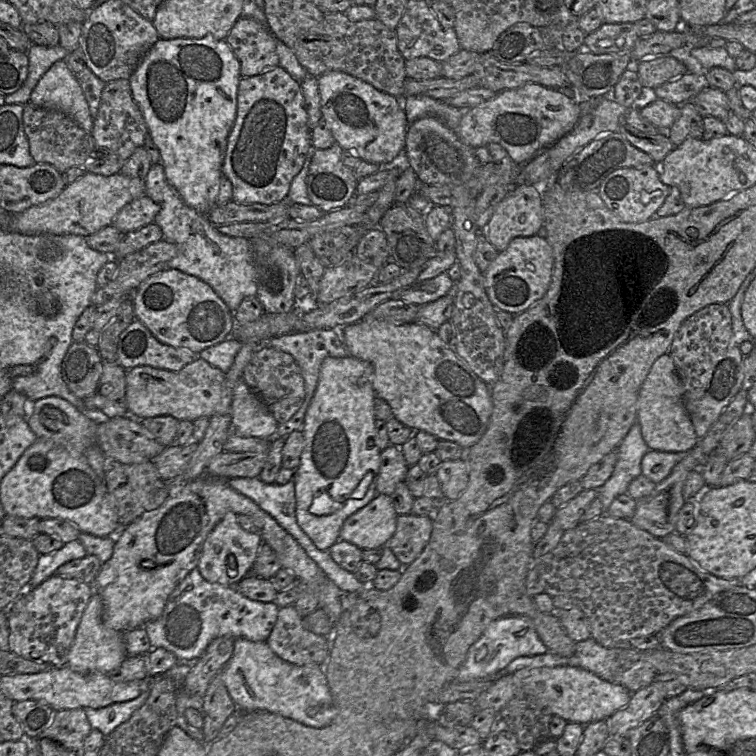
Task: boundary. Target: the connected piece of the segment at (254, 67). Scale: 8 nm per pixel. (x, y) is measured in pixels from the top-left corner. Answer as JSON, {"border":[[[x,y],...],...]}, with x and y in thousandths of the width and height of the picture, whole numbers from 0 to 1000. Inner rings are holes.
{"border":[[[317,22],[298,52],[317,82],[319,102],[332,102],[369,86],[366,52],[354,36]]]}

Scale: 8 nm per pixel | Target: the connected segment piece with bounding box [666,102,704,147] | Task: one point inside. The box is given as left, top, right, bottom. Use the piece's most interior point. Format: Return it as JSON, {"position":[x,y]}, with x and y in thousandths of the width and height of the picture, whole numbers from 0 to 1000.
{"position":[911,164]}

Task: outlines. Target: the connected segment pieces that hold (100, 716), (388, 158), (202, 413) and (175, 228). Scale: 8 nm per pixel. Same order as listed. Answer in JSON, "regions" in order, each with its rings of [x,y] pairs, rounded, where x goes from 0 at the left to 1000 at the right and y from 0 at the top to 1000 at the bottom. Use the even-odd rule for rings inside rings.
{"regions":[[[[197,902],[189,903],[189,914],[175,926],[146,931],[140,935],[123,938],[110,937],[123,964],[130,964],[142,975],[160,956],[168,954],[184,938],[197,921]],[[194,903],[194,905],[193,905]]],[[[450,94],[419,103],[426,157],[444,189],[467,200],[479,212],[512,218],[534,201],[541,163],[526,130],[501,120],[491,111]]],[[[261,472],[238,491],[183,484],[167,493],[165,532],[168,548],[179,554],[226,550],[235,557],[304,546],[308,519],[298,512],[298,493]]],[[[213,216],[200,218],[192,235],[192,258],[212,272],[204,295],[213,302],[216,316],[235,328],[235,336],[224,345],[222,354],[234,356],[274,374],[308,414],[323,394],[339,392],[341,358],[332,317],[294,311],[272,284],[246,271],[222,242]]]]}

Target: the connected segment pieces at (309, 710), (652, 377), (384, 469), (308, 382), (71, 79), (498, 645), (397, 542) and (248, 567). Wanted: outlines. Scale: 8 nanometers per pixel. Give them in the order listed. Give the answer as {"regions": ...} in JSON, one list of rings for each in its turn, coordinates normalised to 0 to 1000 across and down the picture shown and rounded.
{"regions":[[[[312,844],[308,865],[291,894],[312,934],[323,940],[353,940],[402,959],[425,963],[446,947],[429,882],[421,878],[394,881],[369,870],[352,848]]],[[[886,468],[873,471],[851,505],[843,529],[843,558],[860,595],[911,599],[925,585],[903,525],[903,511]]],[[[516,587],[503,599],[503,618],[497,635],[499,653],[516,656],[526,639],[534,638],[541,616],[528,591]]],[[[444,431],[440,435],[417,435],[407,439],[382,440],[362,446],[349,454],[351,459],[360,459],[386,470],[398,488],[403,507],[405,524],[398,540],[386,550],[384,556],[377,560],[368,561],[368,577],[377,581],[388,570],[399,569],[406,540],[409,538],[421,509],[422,493],[427,476],[431,472],[451,474],[464,470],[455,452],[452,438],[454,433],[456,431]]],[[[86,79],[74,81],[54,102],[38,135],[50,142],[78,146],[112,173],[122,173],[124,156],[106,111]]],[[[685,813],[667,815],[651,821],[636,843],[620,857],[603,899],[618,902],[647,894],[655,894],[657,898],[660,896],[657,890],[669,884],[680,872],[724,862],[725,857],[713,843],[702,819]]],[[[526,681],[524,701],[512,722],[534,749],[544,746],[565,721],[571,704],[571,683]]],[[[300,677],[272,710],[259,751],[278,771],[312,775],[332,758],[341,725],[347,717],[343,705],[329,705],[317,697],[312,679]]]]}

